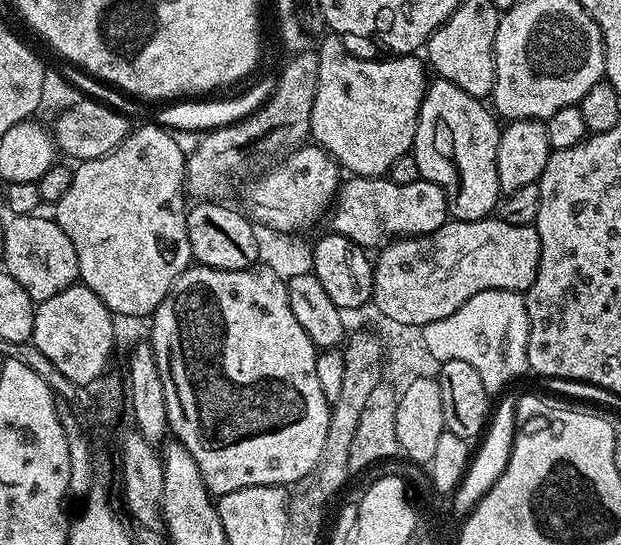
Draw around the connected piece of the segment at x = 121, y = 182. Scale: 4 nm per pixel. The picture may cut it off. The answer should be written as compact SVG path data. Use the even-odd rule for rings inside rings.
M154 121L149 123L147 127L135 126L130 134L124 137L124 141L120 141L120 145L108 152L104 157L79 162L73 168L74 176L72 177L72 185L68 185L68 193L64 193L64 197L60 197L60 201L53 204L52 207L54 222L60 225L60 229L64 229L64 233L68 233L68 241L72 241L72 249L76 249L78 277L81 286L92 289L92 293L96 293L96 297L100 297L100 301L104 301L104 305L109 311L114 312L115 316L118 317L122 317L122 315L153 316L154 310L162 304L164 297L170 292L170 287L192 263L190 242L188 241L188 225L186 224L188 210L188 202L186 203L186 199L188 200L186 192L186 160L188 155L185 150L182 152L181 145L173 139L175 136L167 128L159 126Z

